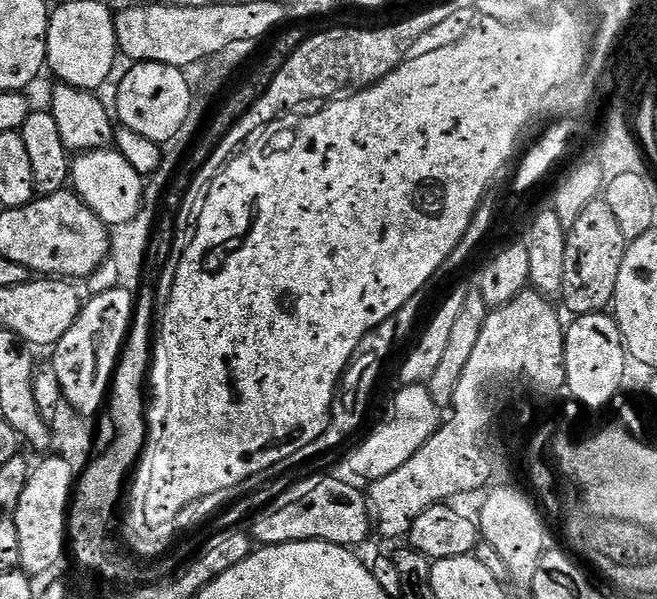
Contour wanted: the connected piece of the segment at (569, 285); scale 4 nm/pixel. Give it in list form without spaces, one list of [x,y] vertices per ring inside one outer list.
[[[603,198],[592,200],[585,209],[578,215],[577,222],[572,229],[567,231],[566,254],[565,254],[565,276],[562,293],[562,300],[566,307],[572,311],[573,317],[604,312],[609,307],[616,293],[618,286],[618,270],[622,270],[622,258],[626,254],[628,244],[622,238],[622,229],[610,206],[606,206]]]

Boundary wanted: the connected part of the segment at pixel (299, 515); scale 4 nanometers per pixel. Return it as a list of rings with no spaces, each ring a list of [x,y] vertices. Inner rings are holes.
[[[324,476],[321,480],[293,483],[271,502],[259,509],[250,535],[257,545],[289,544],[299,540],[325,540],[327,544],[341,544],[351,549],[360,544],[373,531],[372,514],[368,511],[368,497],[355,488],[355,483]]]

